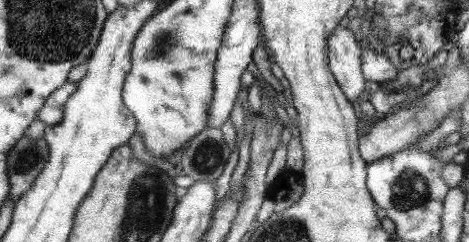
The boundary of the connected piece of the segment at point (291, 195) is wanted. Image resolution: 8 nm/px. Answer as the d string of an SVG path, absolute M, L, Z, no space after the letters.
M285 170L273 186L267 189L267 198L274 200L274 212L282 212L295 204L304 192L302 180L301 173Z

